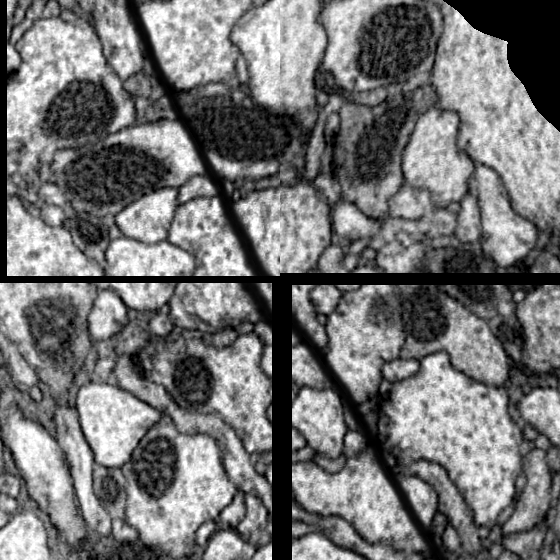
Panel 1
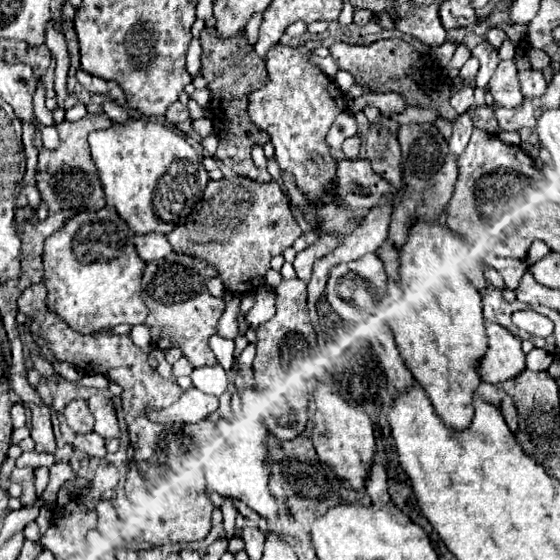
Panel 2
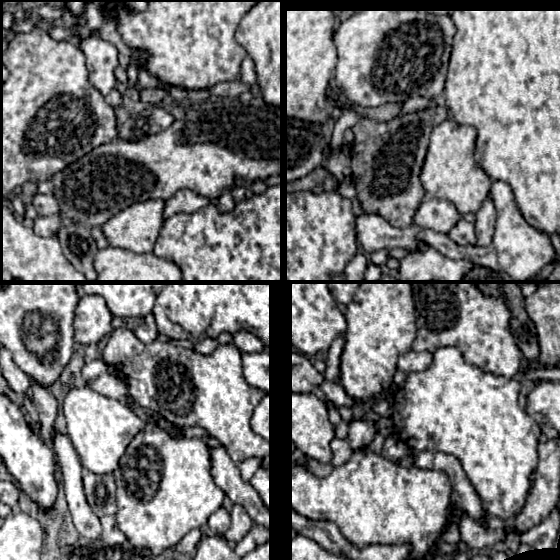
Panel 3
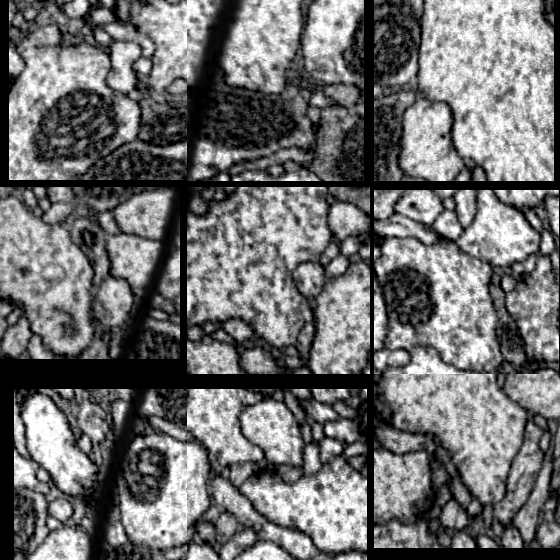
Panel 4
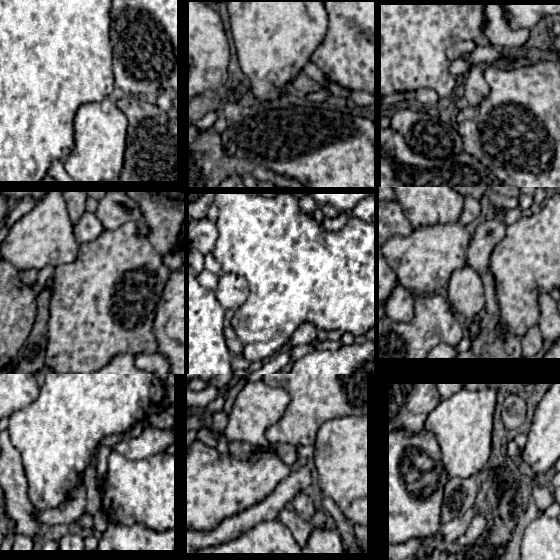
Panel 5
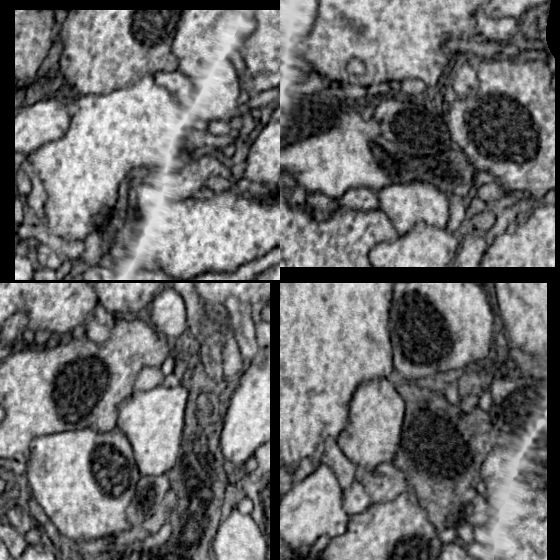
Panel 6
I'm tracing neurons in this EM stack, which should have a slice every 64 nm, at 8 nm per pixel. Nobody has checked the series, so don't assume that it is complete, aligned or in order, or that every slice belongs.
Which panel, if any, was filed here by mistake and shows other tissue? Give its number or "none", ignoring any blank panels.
2

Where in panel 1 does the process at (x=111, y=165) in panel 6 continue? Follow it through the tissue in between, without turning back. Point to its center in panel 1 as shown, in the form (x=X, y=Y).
(x=440, y=414)

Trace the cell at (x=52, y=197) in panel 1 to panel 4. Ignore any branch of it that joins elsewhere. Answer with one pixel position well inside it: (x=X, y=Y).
(x=60, y=192)

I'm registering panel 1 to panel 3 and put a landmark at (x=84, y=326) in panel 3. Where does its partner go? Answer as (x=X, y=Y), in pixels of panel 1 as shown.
(x=98, y=318)

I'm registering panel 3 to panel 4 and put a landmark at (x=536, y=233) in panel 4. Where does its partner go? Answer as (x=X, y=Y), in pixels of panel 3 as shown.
(x=554, y=243)

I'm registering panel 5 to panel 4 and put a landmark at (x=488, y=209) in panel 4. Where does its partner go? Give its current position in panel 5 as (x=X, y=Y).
(x=54, y=213)

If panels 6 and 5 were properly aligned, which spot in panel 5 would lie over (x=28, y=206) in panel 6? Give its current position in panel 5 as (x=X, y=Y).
(x=0, y=473)

